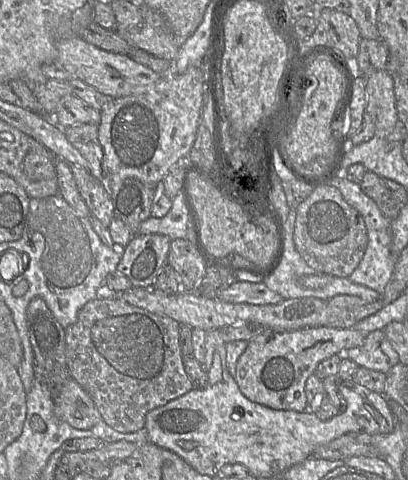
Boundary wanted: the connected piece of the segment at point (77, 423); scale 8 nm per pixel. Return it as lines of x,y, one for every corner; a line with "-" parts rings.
68,380
55,394
56,416
78,430
89,430
102,420
95,403
74,380

